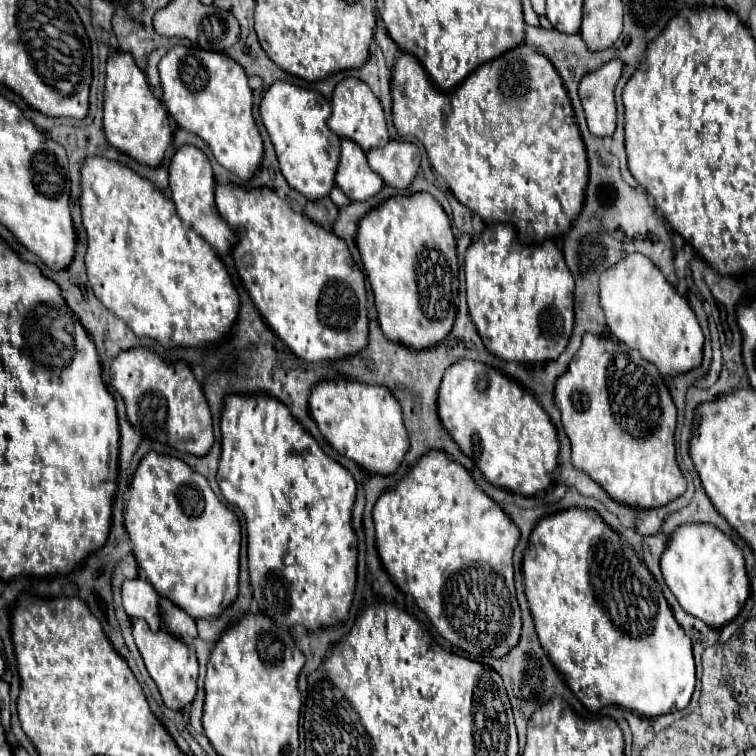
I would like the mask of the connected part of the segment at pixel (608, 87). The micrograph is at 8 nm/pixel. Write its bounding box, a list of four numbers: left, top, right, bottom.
[580,62,624,138]

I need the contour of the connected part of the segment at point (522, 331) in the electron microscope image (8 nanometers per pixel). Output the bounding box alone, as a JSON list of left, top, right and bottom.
[464,224,574,364]

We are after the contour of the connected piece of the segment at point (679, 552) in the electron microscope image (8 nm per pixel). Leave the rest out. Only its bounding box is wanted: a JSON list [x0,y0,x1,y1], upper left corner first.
[660,524,750,628]

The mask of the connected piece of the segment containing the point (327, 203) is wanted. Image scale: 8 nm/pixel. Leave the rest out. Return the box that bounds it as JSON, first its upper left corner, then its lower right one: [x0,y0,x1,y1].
[306,198,338,232]

